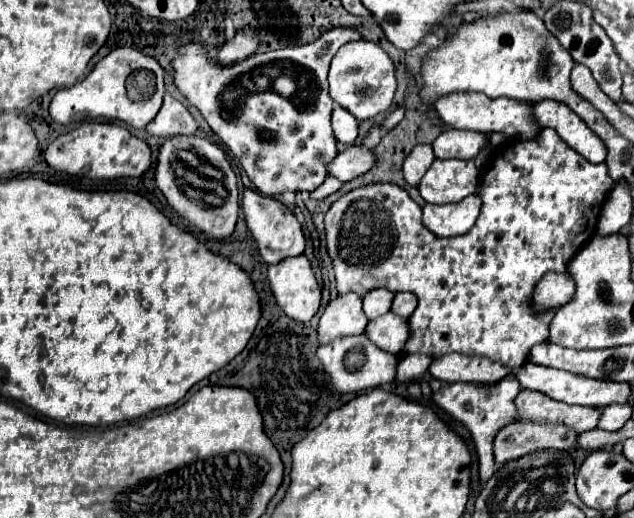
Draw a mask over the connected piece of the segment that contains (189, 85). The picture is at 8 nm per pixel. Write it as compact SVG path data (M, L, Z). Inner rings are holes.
M335 27L309 45L259 53L247 57L243 63L233 67L219 67L209 63L205 49L197 43L189 43L181 47L179 55L173 59L175 85L189 99L189 103L203 113L209 127L241 161L245 173L263 195L279 195L285 191L313 191L325 181L327 177L325 165L337 155L335 147L337 141L331 129L333 99L329 97L329 83L327 83L329 63L339 51L339 47L357 39L361 39L359 31L349 27ZM283 75L293 79L295 83L295 91L285 97L279 93L279 89L275 89L275 81L281 79Z

